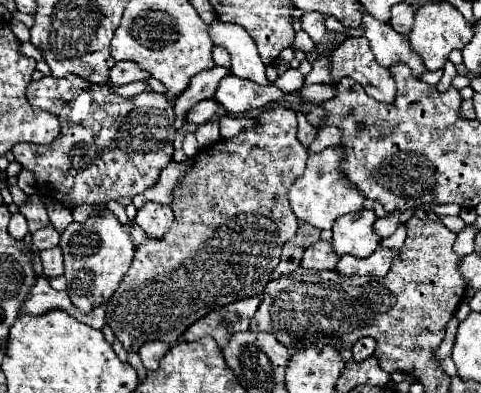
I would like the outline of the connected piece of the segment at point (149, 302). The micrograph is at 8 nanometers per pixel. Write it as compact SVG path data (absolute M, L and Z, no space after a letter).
M274 106L266 112L262 112L258 116L260 120L268 120L266 124L260 124L256 128L246 128L242 132L246 132L246 138L240 134L240 138L230 138L230 140L220 140L210 148L204 148L196 154L196 164L192 170L188 170L186 178L182 180L182 190L178 190L178 202L174 202L172 210L174 210L174 226L170 228L170 232L166 234L166 238L162 240L148 240L146 244L140 244L136 248L134 260L124 276L124 280L120 282L118 290L112 294L112 298L108 300L108 310L106 310L106 322L112 328L112 332L116 334L116 338L124 344L124 348L128 352L136 352L142 344L150 342L150 340L162 340L168 344L174 344L180 340L180 334L192 326L198 318L202 318L204 314L208 314L210 310L218 308L218 306L226 306L230 302L248 298L248 296L262 296L264 286L270 282L270 274L272 270L278 266L280 262L280 250L284 246L284 242L288 242L290 238L294 238L296 230L298 230L298 220L294 216L294 212L290 210L288 204L288 190L290 186L296 182L296 178L300 178L304 174L304 164L306 164L306 154L308 150L300 144L300 140L296 138L296 112L284 106Z

